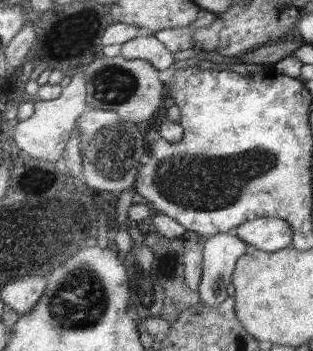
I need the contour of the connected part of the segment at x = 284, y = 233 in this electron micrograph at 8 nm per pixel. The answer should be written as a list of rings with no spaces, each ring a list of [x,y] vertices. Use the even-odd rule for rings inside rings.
[[[278,217],[255,218],[250,222],[242,222],[233,229],[251,248],[276,252],[291,247],[294,231],[287,220]]]

